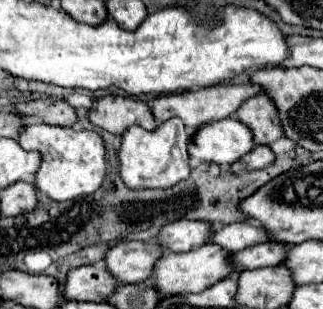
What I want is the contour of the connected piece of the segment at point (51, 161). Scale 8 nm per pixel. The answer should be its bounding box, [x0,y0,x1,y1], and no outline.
[17,122,105,202]

